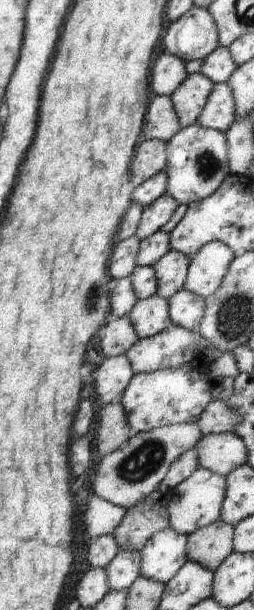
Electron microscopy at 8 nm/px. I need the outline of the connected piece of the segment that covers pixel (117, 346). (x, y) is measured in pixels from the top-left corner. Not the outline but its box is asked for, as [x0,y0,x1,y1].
[98,316,139,357]

